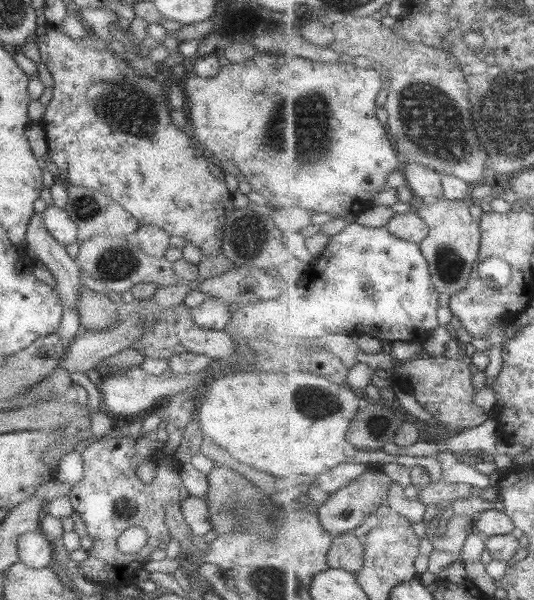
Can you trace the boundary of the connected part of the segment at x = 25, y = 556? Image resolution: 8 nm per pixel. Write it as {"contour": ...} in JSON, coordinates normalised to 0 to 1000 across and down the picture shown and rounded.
{"contour":[[[47,887],[32,893],[34,933],[56,947],[99,943],[99,910],[79,887]]]}

